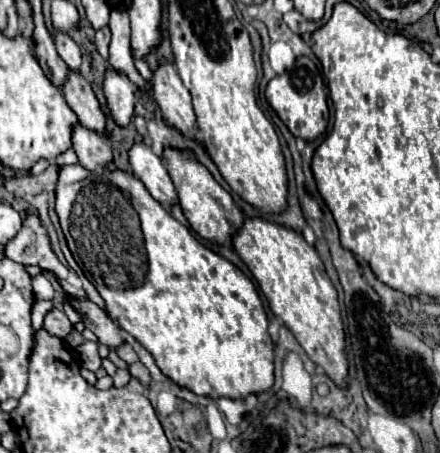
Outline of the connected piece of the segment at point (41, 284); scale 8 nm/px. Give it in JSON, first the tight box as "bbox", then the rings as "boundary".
{"bbox":[32,274,54,300],"boundary":[[[39,274],[32,279],[32,287],[37,300],[52,300],[54,297],[52,284],[43,274]]]}

